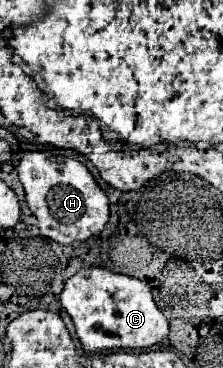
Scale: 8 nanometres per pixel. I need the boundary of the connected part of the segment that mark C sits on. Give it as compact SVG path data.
M101 266L79 270L71 276L61 294L61 306L75 324L77 338L85 352L101 352L111 348L149 348L169 334L169 320L155 306L151 288L131 276L115 274Z

